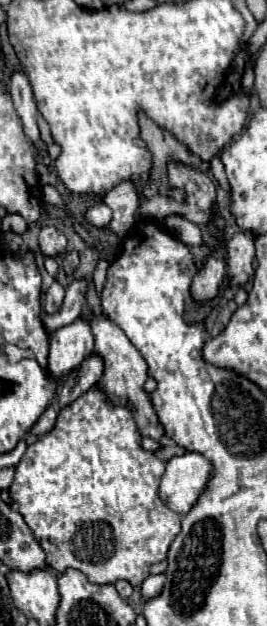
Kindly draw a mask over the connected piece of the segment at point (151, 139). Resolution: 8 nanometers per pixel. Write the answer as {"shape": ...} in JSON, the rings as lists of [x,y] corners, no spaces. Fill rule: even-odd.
{"shape":[[[139,109],[137,113],[139,113],[137,117],[141,127],[141,139],[147,143],[147,149],[153,155],[153,175],[149,177],[148,185],[143,191],[146,199],[150,199],[159,191],[159,185],[165,181],[163,171],[165,171],[167,159],[175,159],[193,167],[197,167],[201,159],[195,153],[191,153],[191,149],[185,143],[181,143],[171,131],[165,131],[153,119],[149,119],[145,111]]]}

